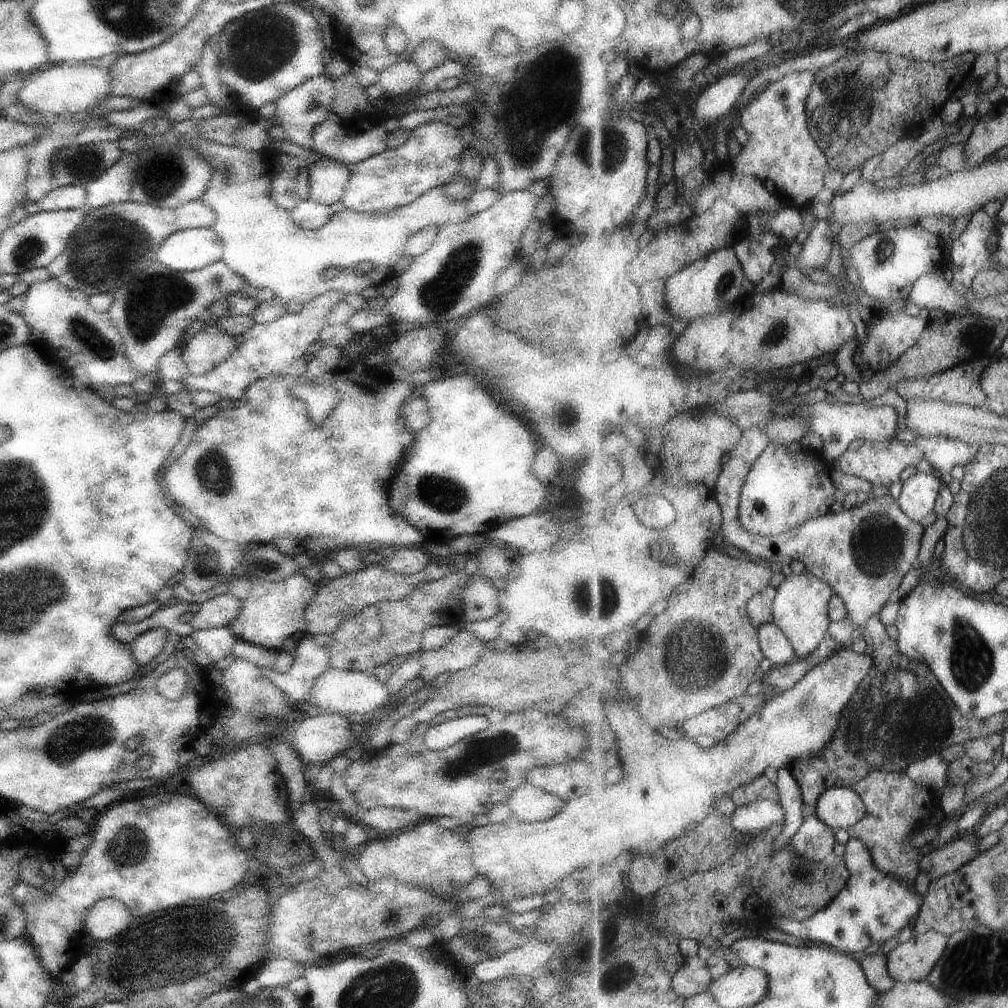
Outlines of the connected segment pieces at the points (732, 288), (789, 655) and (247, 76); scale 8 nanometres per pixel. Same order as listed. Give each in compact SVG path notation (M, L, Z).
M733 247L722 248L669 278L664 292L664 306L673 318L676 314L686 318L687 322L688 320L697 321L701 317L719 313L735 305L736 300L743 295L746 279L745 266L742 266L737 251Z
M772 622L759 627L759 638L766 658L773 663L774 667L799 660L789 635L776 623Z
M292 1L282 2L243 14L240 18L228 22L218 36L218 44L220 44L218 56L222 62L220 76L224 78L222 82L236 90L240 111L244 113L249 109L246 116L257 115L257 111L264 104L277 101L289 90L294 90L304 82L324 73L322 52L326 50L326 44L322 39L318 18L311 9L315 4L310 2L308 4L310 7L306 7L302 2L294 2L294 4Z

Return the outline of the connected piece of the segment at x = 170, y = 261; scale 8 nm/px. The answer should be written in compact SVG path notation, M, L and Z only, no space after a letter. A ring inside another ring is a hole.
M193 228L168 236L156 260L172 270L193 271L223 260L222 238L212 229Z

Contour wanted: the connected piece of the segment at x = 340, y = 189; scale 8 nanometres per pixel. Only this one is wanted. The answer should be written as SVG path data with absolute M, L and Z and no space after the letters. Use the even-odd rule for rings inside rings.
M320 157L308 163L310 172L310 199L330 206L345 195L350 180L349 166Z

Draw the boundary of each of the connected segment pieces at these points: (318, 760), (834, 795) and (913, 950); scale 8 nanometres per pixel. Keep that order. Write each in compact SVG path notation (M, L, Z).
M319 714L302 720L290 731L295 751L304 763L312 762L317 766L326 765L332 758L350 748L354 735L351 731L353 720L340 714Z
M837 786L825 792L817 802L815 813L834 829L849 829L860 822L866 814L867 804L858 791Z
M938 931L914 935L889 954L889 971L896 982L925 981L948 950L950 937Z

